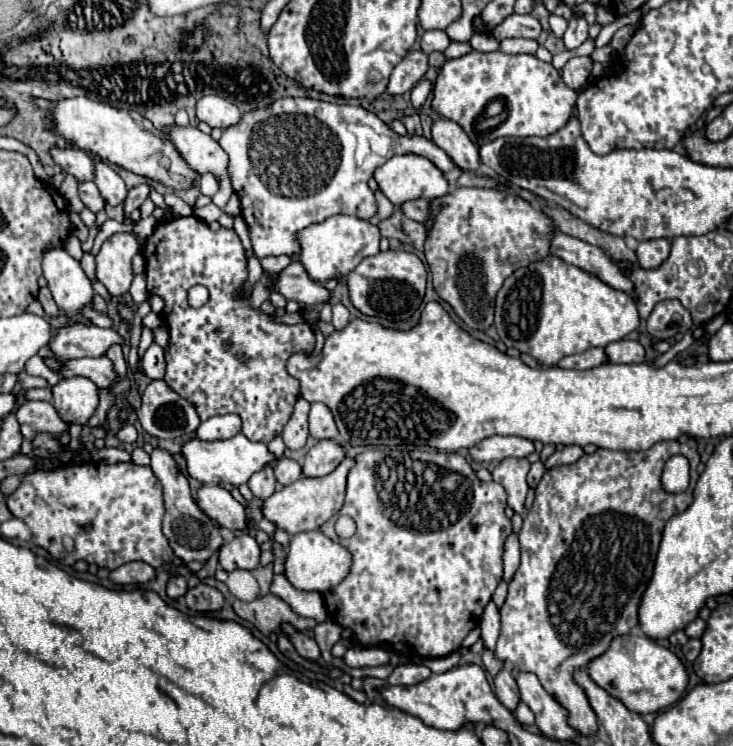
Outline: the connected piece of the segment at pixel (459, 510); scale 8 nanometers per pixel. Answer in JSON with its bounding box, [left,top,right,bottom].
[320,449,512,659]

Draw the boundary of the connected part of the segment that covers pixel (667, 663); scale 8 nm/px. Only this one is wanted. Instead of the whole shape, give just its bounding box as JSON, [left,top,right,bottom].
[588,635,688,715]

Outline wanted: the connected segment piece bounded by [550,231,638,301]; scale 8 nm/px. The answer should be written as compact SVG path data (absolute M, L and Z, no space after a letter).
M556 231L550 245L550 253L590 275L596 275L600 281L608 283L618 291L628 293L634 301L638 301L634 283L618 269L618 265L610 259L610 255L606 255L600 247L594 247L582 239Z

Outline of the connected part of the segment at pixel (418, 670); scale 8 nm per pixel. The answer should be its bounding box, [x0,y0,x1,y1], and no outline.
[386,665,432,687]

